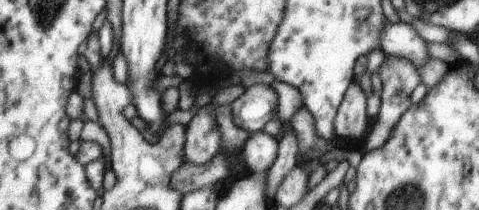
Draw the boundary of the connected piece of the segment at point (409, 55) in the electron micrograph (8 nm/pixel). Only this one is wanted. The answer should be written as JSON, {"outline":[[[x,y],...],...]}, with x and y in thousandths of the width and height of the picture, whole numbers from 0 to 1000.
{"outline":[[[831,105],[806,110],[797,129],[793,233],[812,267],[833,267],[852,281],[866,319],[879,310],[891,276],[887,195],[879,186],[854,114]]]}

